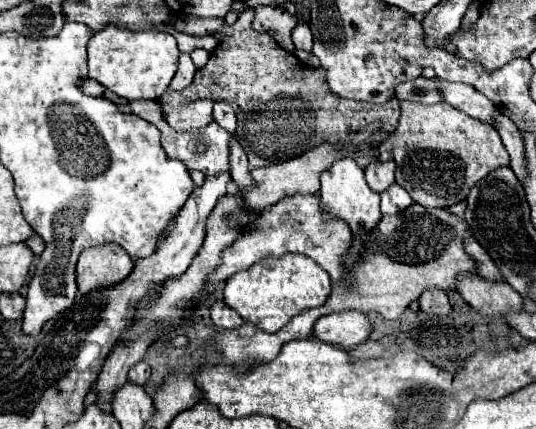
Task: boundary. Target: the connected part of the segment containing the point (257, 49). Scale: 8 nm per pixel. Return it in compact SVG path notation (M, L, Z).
M194 17L190 21L178 19L174 23L174 29L180 33L186 33L186 35L222 33L224 37L220 39L218 47L210 53L208 63L196 71L194 81L186 89L182 89L182 91L168 89L158 101L168 103L168 105L188 105L190 101L202 99L202 97L212 99L212 101L228 101L238 115L236 139L240 141L240 145L244 147L244 151L248 155L250 169L294 159L322 143L334 143L340 147L342 143L346 143L350 139L352 133L362 131L366 125L370 125L374 121L382 121L384 129L372 135L374 137L372 143L380 145L396 129L396 121L400 119L400 103L396 101L396 97L392 97L384 105L374 105L374 103L364 103L364 101L354 101L354 99L344 99L340 95L334 95L328 87L324 67L314 69L314 67L304 65L294 53L288 53L286 49L282 49L268 33L254 31L250 23L252 23L252 17L240 17L230 27L224 23L222 17Z

